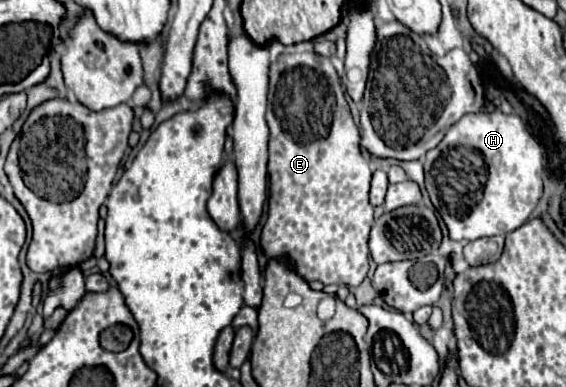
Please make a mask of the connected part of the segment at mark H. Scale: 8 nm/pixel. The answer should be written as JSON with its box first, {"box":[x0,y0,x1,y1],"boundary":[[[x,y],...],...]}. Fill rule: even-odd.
{"box":[425,109,543,241],"boundary":[[[495,109],[493,113],[473,113],[473,115],[465,115],[461,117],[449,131],[447,135],[443,137],[443,141],[431,149],[427,155],[425,155],[425,189],[429,193],[429,199],[431,203],[435,205],[435,209],[439,211],[439,215],[443,217],[447,229],[449,229],[449,237],[455,239],[455,241],[475,241],[475,239],[481,239],[481,237],[491,237],[491,235],[507,235],[511,231],[515,231],[517,227],[521,227],[527,217],[531,215],[531,211],[535,209],[537,201],[541,199],[541,193],[543,193],[543,181],[541,181],[541,171],[543,171],[543,149],[541,145],[533,139],[533,135],[525,129],[523,121],[519,119],[519,115],[505,115],[501,113],[499,109]]]}

